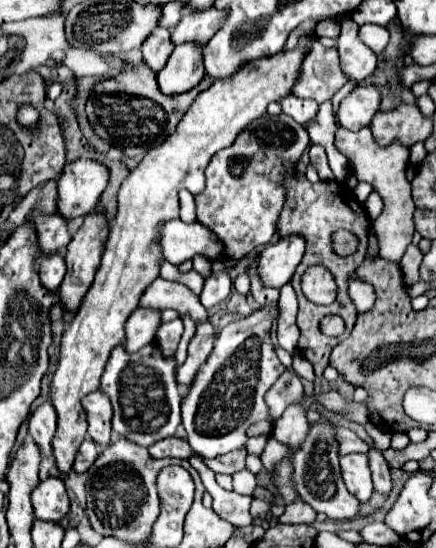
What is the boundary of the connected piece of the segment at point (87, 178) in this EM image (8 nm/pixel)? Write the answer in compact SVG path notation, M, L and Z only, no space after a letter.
M78 158L66 162L58 180L58 212L68 216L68 220L92 212L108 184L108 178L108 168L96 160Z

